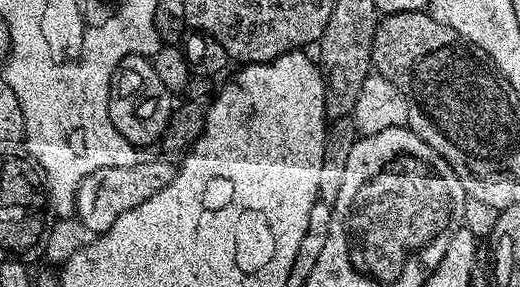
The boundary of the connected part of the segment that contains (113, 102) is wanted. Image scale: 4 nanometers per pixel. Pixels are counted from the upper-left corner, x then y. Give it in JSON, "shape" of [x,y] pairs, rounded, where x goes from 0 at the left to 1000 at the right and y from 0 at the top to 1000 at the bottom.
{"shape":[[[242,195],[219,240],[219,282],[212,289],[212,408],[223,453],[231,453],[231,467],[238,467],[250,502],[302,505],[310,491],[331,387],[327,345],[327,310],[308,286],[294,220],[283,199]]]}

